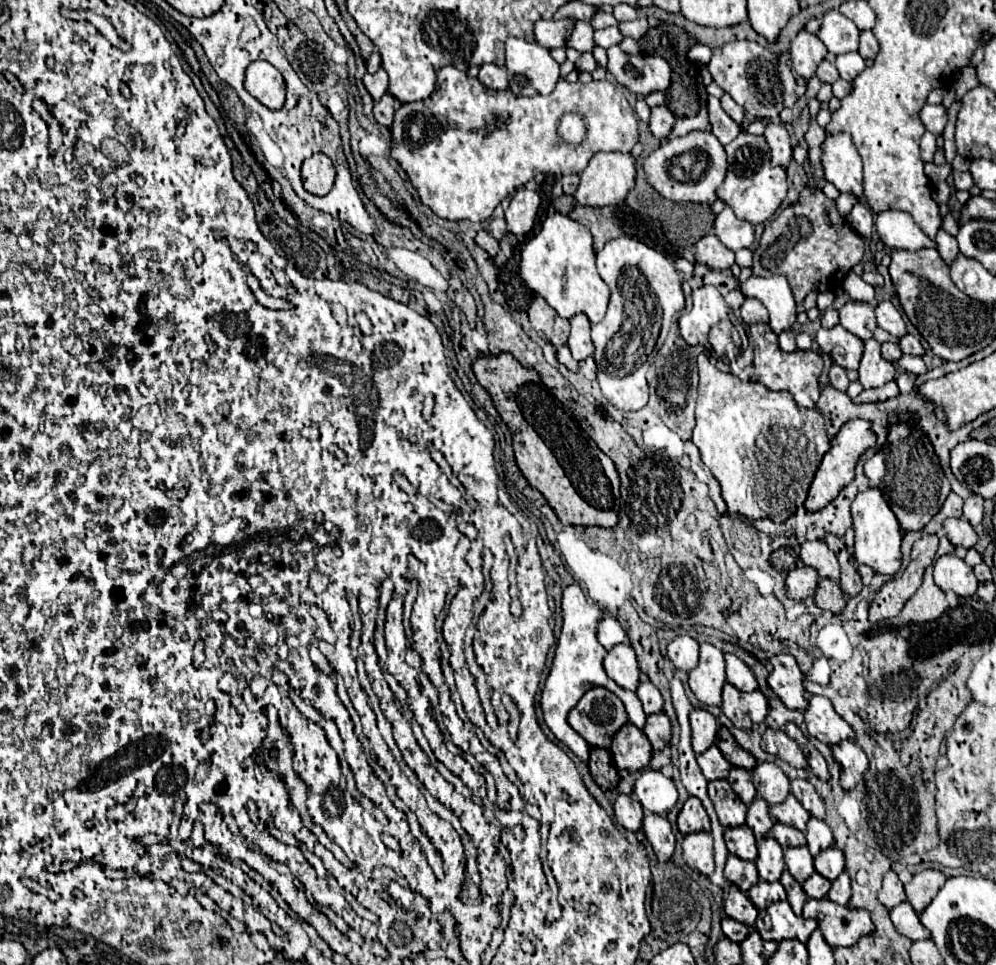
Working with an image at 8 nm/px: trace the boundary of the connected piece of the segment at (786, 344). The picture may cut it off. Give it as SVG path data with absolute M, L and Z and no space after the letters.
M784 331L783 334L778 335L778 343L779 347L782 351L788 353L788 352L794 352L797 350L796 346L796 340L795 337L792 337L790 334L790 331Z

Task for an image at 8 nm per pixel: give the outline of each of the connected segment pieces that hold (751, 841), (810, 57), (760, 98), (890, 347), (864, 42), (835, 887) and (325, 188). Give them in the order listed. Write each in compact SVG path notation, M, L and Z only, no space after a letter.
M747 825L725 829L725 843L733 855L749 861L757 859L757 843L753 831Z
M803 29L793 39L791 49L789 49L789 55L791 55L793 69L799 75L803 75L805 79L811 79L815 75L817 65L825 59L827 49L823 47L823 41L815 33L809 33L809 31Z
M731 41L723 47L717 47L707 67L713 81L721 89L725 89L725 93L729 93L735 103L743 105L745 111L751 113L755 119L777 123L781 109L793 107L793 103L799 99L797 83L791 69L781 67L779 59L773 59L773 53L769 49L755 41Z
M883 343L883 345L881 345L881 355L883 355L883 359L895 363L895 361L899 361L899 357L901 357L903 353L901 353L901 349L899 349L897 343Z
M861 31L861 43L859 43L859 55L863 59L875 59L879 53L879 43L871 31Z
M843 871L831 885L831 891L827 895L831 901L839 903L839 905L847 905L851 899L851 879L847 875L847 871Z
M315 153L303 161L301 177L303 177L303 185L309 193L327 195L335 181L333 161L323 153Z

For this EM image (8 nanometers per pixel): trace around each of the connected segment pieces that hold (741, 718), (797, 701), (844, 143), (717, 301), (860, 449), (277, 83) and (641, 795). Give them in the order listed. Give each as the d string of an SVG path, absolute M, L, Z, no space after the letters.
M725 683L721 711L733 721L737 729L751 729L767 717L769 705L761 691L741 693L731 683Z
M775 655L769 659L769 663L771 673L767 681L775 691L775 695L789 709L805 711L807 709L807 691L803 687L805 675L801 675L797 659L793 655Z
M825 133L825 141L821 143L821 163L827 181L831 181L841 193L853 191L861 199L863 169L851 135Z
M705 285L693 291L693 307L689 313L683 313L679 317L679 329L681 329L681 337L689 343L689 345L705 345L707 343L707 333L709 329L727 319L729 315L729 307L723 299L723 295L713 287L713 285Z
M851 419L847 421L841 431L835 435L835 439L831 441L831 449L827 451L827 455L823 457L817 473L815 473L815 479L811 483L811 489L809 489L809 495L807 495L807 501L805 501L805 507L807 511L819 511L823 509L825 505L829 505L843 487L847 487L853 477L855 477L855 465L859 461L859 457L875 447L875 433L871 431L871 423L865 421L865 419Z
M253 61L247 67L245 89L269 109L281 109L285 103L285 79L267 61Z
M645 769L639 775L635 783L635 795L641 801L645 813L667 815L677 803L675 783L669 777L665 777L661 771L653 769Z

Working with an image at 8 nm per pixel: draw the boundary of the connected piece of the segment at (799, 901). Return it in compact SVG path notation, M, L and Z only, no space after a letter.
M783 871L783 875L781 875L781 883L783 883L785 891L787 891L787 901L791 903L795 915L801 915L803 903L807 901L807 893L803 891L801 883L797 883L789 871Z

